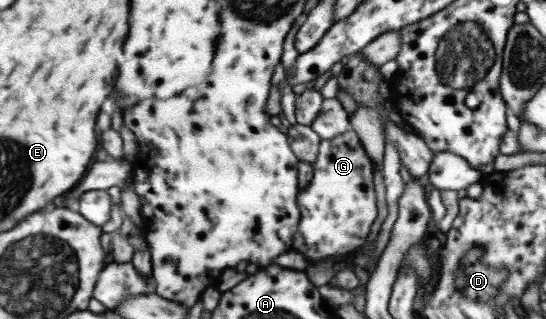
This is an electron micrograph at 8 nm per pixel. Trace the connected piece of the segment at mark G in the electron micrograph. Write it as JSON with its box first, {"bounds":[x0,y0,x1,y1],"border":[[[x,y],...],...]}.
{"bounds":[294,129,378,258],"border":[[[352,129],[335,140],[322,140],[319,156],[316,164],[314,179],[310,186],[300,188],[299,204],[303,212],[303,220],[294,234],[294,248],[307,258],[328,258],[328,256],[346,256],[348,250],[354,252],[366,242],[372,224],[378,218],[378,204],[376,204],[376,192],[374,192],[374,166],[367,150],[361,145],[358,133]]]}

